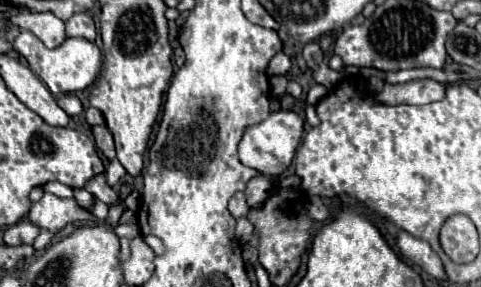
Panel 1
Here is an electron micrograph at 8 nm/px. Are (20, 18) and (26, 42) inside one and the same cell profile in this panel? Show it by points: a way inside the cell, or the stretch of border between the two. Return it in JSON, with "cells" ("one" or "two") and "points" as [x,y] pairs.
{"cells":"two","points":[[19,30],[31,31],[49,49],[58,47],[67,37]]}

